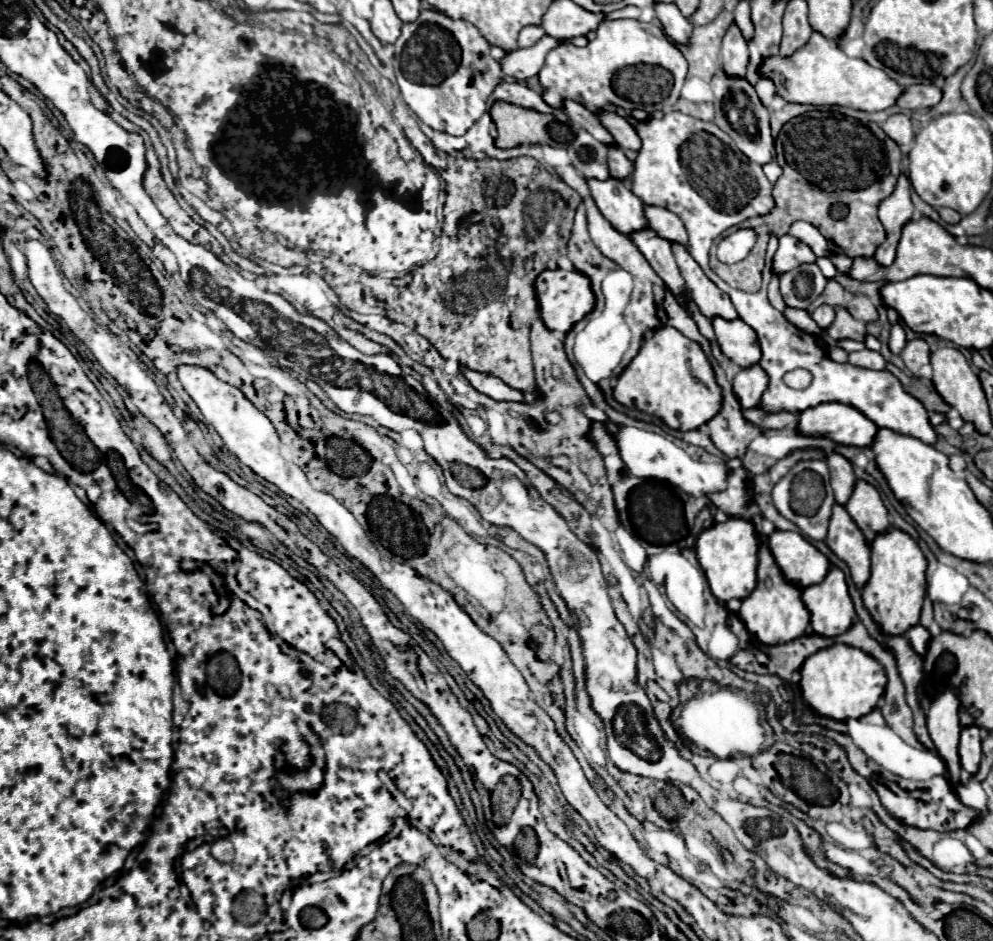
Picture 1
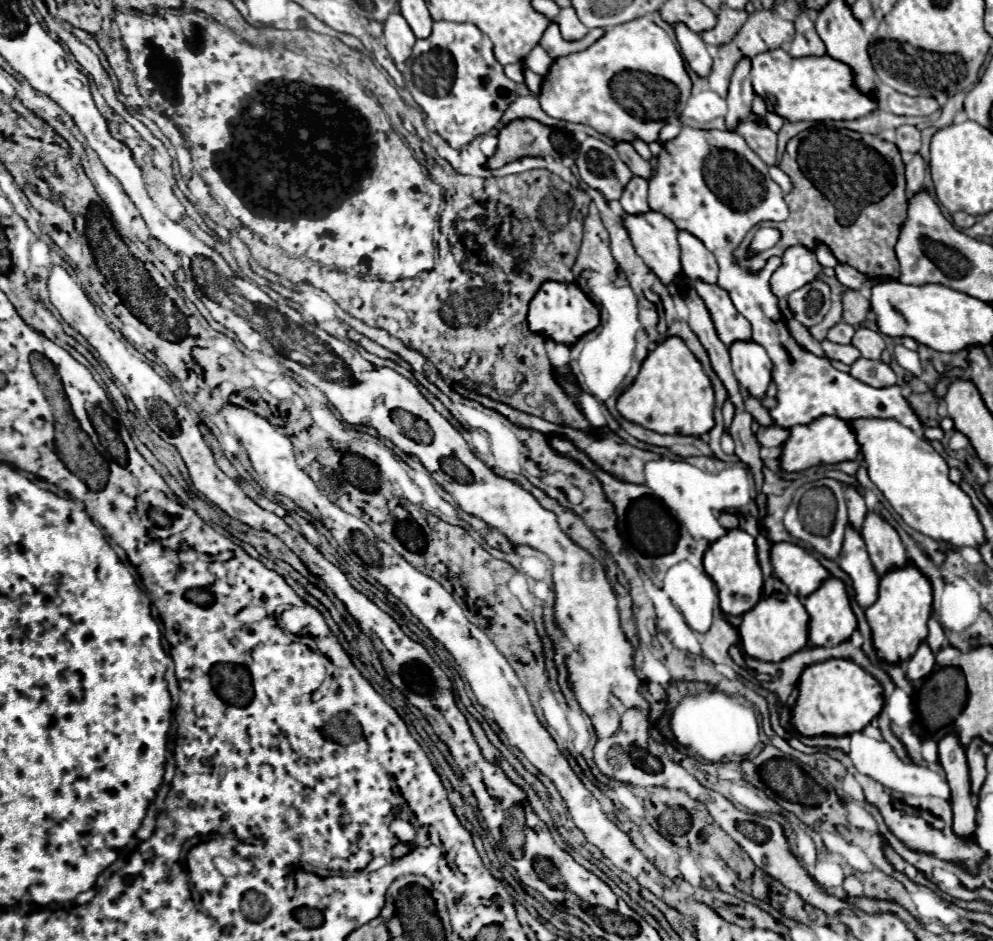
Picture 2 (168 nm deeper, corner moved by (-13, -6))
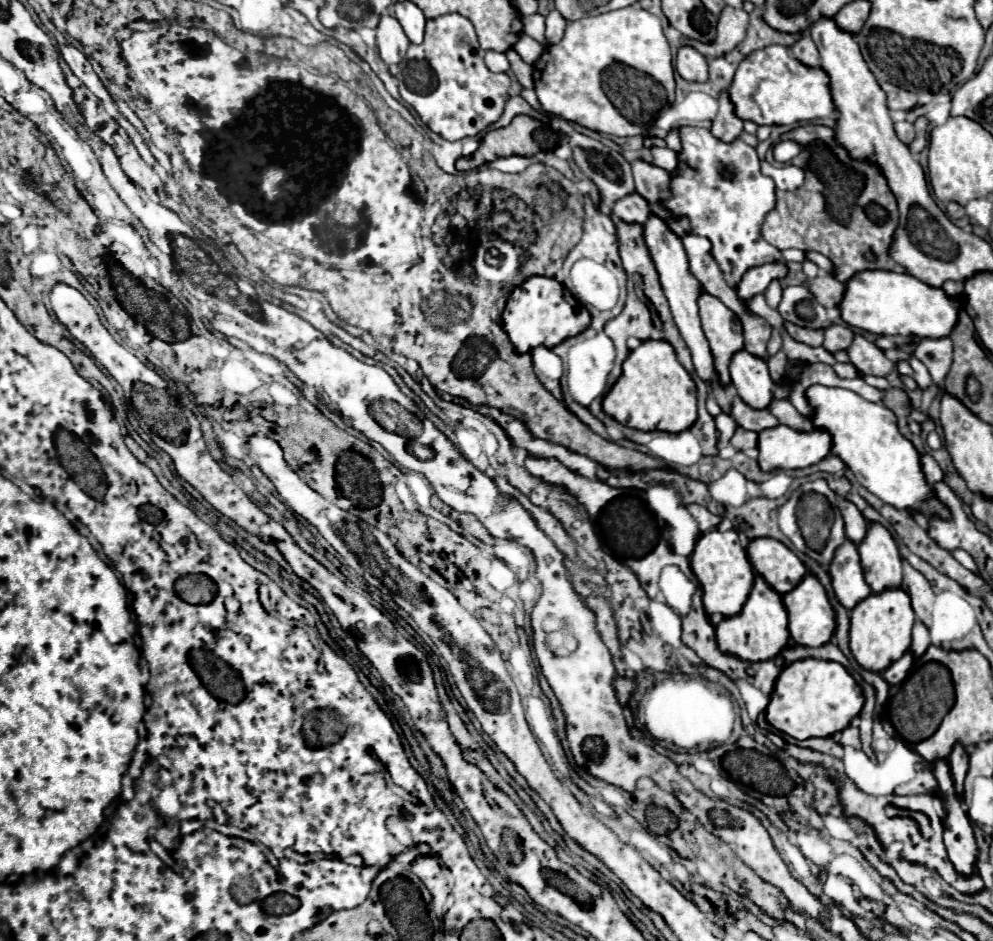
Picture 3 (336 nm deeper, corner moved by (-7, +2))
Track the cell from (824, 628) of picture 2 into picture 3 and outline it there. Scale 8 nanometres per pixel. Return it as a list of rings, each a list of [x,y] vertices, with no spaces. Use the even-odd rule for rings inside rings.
[[[808,573],[798,587],[794,587],[790,593],[786,593],[784,597],[784,605],[788,611],[788,629],[790,629],[790,637],[798,643],[798,645],[806,645],[806,647],[818,647],[824,645],[832,639],[834,629],[836,629],[836,613],[830,605],[828,593],[822,587],[822,583]]]

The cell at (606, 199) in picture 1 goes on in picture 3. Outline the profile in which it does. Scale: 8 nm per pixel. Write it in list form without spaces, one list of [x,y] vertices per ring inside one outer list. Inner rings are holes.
[[[650,213],[648,221],[642,227],[644,227],[644,243],[646,243],[648,251],[650,251],[650,257],[652,257],[654,265],[656,265],[656,271],[660,275],[660,285],[664,289],[664,295],[666,295],[668,303],[670,303],[674,321],[676,321],[684,341],[686,341],[686,345],[688,345],[688,349],[692,353],[694,367],[696,367],[698,375],[706,383],[710,383],[712,373],[714,373],[714,359],[710,357],[710,347],[708,347],[708,341],[706,341],[706,337],[702,333],[702,325],[698,321],[698,303],[696,303],[696,299],[700,295],[700,285],[698,285],[698,279],[688,269],[688,259],[686,259],[686,251],[682,247],[682,241],[668,227],[668,223],[662,217],[654,215],[654,213]]]

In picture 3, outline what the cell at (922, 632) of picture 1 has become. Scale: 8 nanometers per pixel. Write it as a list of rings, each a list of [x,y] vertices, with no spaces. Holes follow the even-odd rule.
[[[904,653],[898,661],[894,661],[882,675],[884,675],[884,679],[890,683],[890,685],[900,685],[906,677],[908,677],[908,673],[910,673],[910,669],[914,667],[914,663],[916,663],[916,657],[914,657],[914,653]]]

